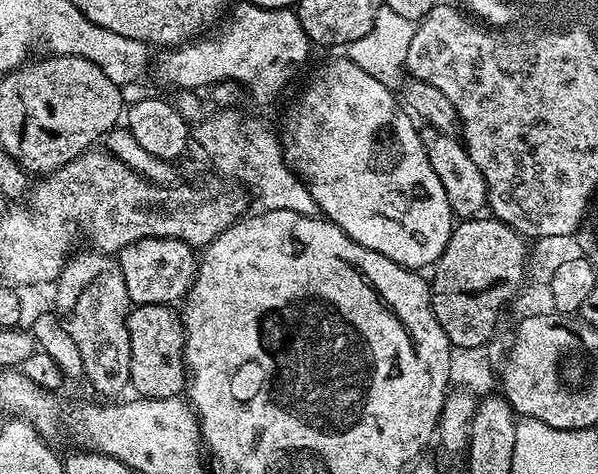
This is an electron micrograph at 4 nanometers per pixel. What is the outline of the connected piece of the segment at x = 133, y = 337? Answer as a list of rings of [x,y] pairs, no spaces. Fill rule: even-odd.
[[[137,305],[127,316],[130,344],[130,388],[136,389],[139,397],[169,399],[178,397],[187,388],[189,380],[187,367],[183,363],[183,322],[178,312],[174,313],[171,305]]]

